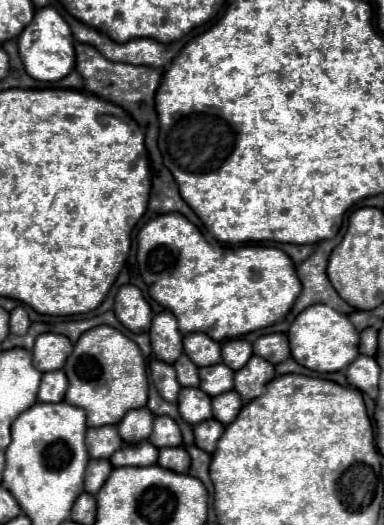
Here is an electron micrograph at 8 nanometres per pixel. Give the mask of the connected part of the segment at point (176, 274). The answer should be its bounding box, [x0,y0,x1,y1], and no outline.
[137,213,301,343]

